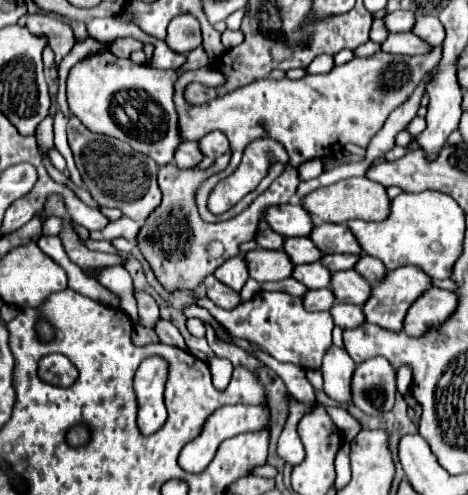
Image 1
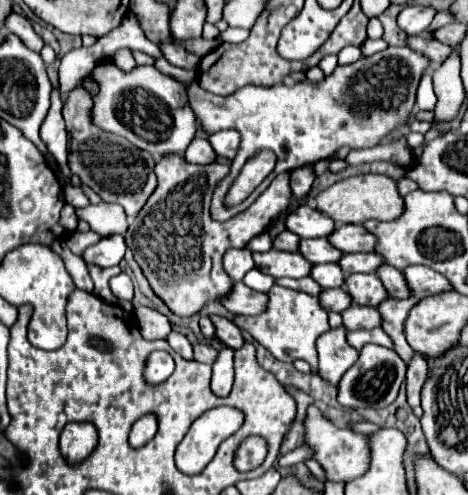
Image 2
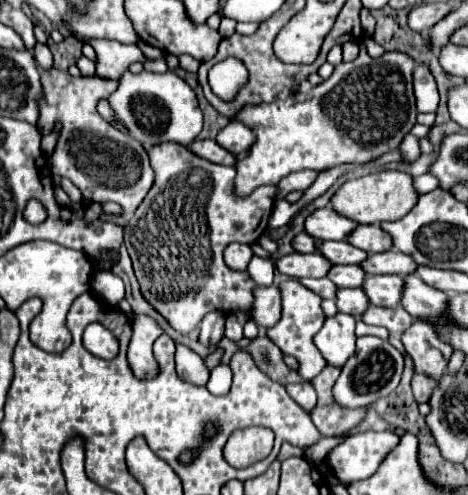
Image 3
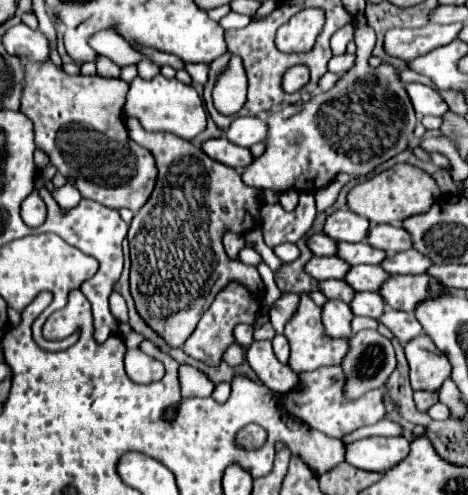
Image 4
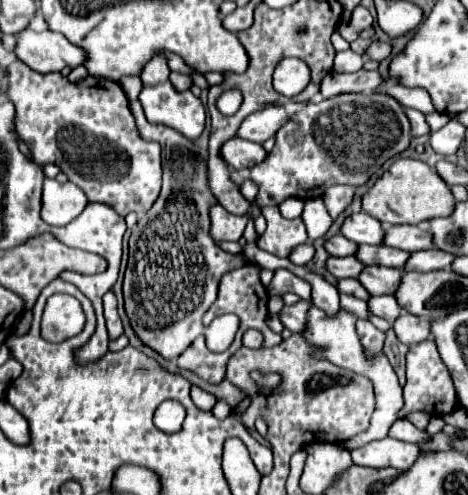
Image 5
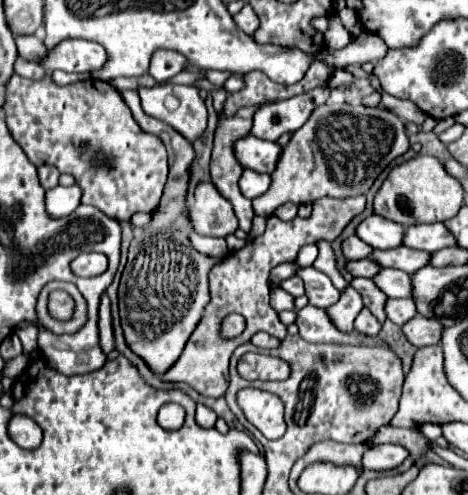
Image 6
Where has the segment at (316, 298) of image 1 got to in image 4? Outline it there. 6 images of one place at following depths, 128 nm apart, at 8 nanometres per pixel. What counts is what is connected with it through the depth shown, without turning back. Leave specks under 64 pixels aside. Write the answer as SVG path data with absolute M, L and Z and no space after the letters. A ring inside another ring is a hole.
M358 292L350 304L350 308L356 316L370 316L370 318L382 316L384 306L386 306L386 302L378 292Z

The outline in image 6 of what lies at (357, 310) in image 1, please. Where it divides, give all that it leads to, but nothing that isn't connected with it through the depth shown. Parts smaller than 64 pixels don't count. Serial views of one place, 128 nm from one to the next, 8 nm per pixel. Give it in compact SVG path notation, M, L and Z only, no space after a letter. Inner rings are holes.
M414 316L414 318L410 320L410 324L404 324L404 326L402 326L402 330L404 330L406 338L408 338L414 346L422 348L422 346L440 344L444 326L438 324L436 320L428 320L428 318L424 318L424 316Z

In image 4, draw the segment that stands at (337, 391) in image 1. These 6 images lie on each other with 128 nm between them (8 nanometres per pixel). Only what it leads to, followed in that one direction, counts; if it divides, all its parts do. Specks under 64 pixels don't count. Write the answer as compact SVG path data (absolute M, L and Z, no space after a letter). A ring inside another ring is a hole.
M328 300L322 306L322 324L332 338L340 336L350 336L350 320L352 320L352 310L346 302L342 300Z

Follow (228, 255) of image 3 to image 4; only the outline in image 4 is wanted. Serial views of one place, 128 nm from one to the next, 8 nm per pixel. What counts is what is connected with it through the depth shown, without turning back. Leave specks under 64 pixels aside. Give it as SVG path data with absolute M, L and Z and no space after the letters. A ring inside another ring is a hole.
M224 232L224 236L222 236L222 244L224 244L224 250L228 252L228 256L230 256L232 260L236 260L240 248L246 246L244 238L242 238L240 234L236 234L236 232Z

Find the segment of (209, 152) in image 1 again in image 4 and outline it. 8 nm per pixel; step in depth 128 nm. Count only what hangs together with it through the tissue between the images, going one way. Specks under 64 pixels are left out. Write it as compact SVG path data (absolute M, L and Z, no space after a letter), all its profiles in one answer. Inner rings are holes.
M258 116L254 118L236 118L230 126L230 130L226 132L226 138L238 146L246 146L250 148L256 142L264 142L266 140L266 122Z

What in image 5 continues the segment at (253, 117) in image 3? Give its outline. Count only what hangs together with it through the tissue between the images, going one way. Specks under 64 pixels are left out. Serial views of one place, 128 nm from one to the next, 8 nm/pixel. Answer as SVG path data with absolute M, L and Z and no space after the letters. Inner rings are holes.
M342 94L320 104L306 104L300 116L292 116L284 128L276 134L276 146L268 154L264 164L250 170L250 178L258 182L260 190L256 196L256 206L278 206L286 198L318 198L326 188L334 184L362 186L366 184L392 156L404 152L410 144L410 122L402 112L402 106L386 94Z

